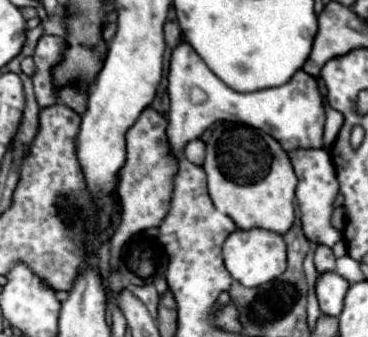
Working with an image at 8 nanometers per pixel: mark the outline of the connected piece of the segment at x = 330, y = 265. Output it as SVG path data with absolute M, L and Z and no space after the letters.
M317 245L315 249L315 267L317 267L317 273L327 273L327 271L335 271L335 255L329 247L323 247L323 245Z

